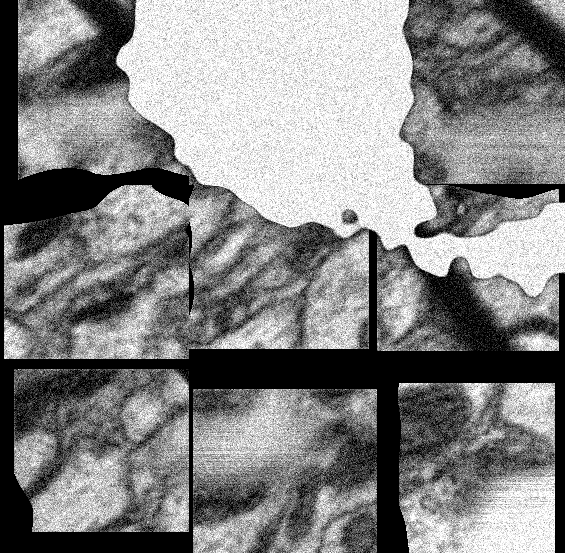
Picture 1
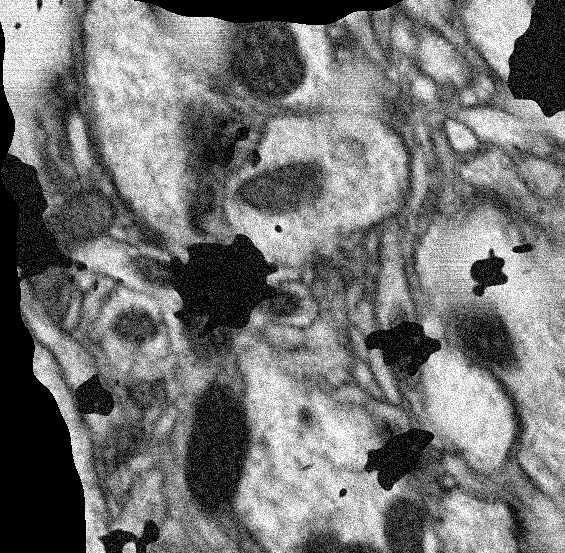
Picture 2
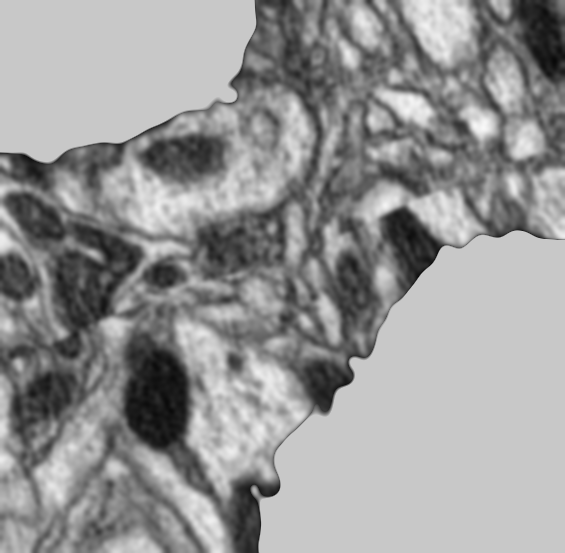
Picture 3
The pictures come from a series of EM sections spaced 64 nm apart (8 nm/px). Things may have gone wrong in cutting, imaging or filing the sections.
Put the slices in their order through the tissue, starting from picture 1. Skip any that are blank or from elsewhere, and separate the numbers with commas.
1, 2, 3

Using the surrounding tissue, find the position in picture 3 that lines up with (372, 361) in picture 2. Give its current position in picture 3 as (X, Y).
(318, 308)

